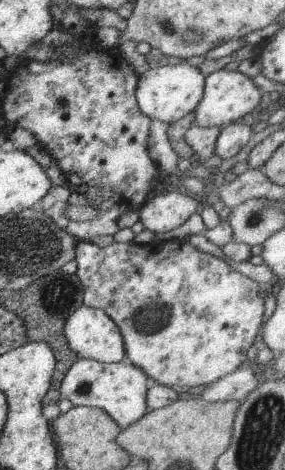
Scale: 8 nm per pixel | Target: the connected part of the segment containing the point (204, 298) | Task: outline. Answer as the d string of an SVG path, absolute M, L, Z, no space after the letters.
M178 240L154 241L147 244L121 244L113 242L102 248L91 243L77 242L73 256L75 256L73 260L76 262L75 275L79 278L79 282L81 282L83 288L83 306L99 309L104 315L109 316L109 318L113 320L113 324L119 328L121 340L123 340L124 359L127 360L129 364L133 364L135 368L139 368L139 372L143 372L150 383L167 387L179 386L179 388L206 386L230 374L243 364L247 349L251 348L251 344L253 344L253 340L255 340L255 336L257 336L257 330L259 330L259 326L261 326L264 301L263 298L259 296L261 285L243 276L243 274L239 274L237 270L231 270L224 258L217 258L213 255L205 254L193 248L193 246L190 246L188 243Z

